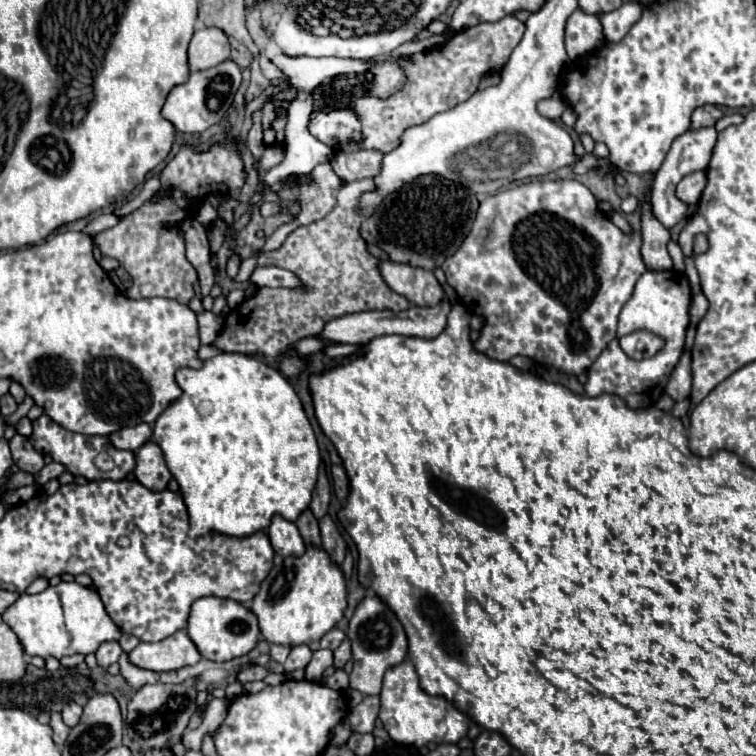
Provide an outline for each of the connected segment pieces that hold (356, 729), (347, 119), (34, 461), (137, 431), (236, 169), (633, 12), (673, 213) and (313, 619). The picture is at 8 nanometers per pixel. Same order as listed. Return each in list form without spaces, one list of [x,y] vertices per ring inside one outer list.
[[[365,697],[357,707],[349,711],[349,721],[351,721],[351,731],[353,733],[373,733],[375,719],[379,713],[379,697]]]
[[[337,109],[331,113],[313,111],[309,121],[309,131],[317,139],[323,139],[331,149],[335,149],[341,141],[347,139],[359,139],[361,135],[361,123],[357,121],[357,115],[353,109]]]
[[[15,434],[13,436],[13,443],[9,443],[11,447],[11,455],[13,455],[13,463],[27,473],[39,473],[41,467],[45,465],[43,455],[37,453],[28,438]]]
[[[139,423],[135,427],[125,427],[117,433],[111,433],[111,441],[117,449],[137,451],[143,443],[147,443],[153,435],[153,427],[149,423]]]
[[[225,141],[211,145],[201,153],[197,153],[191,145],[181,147],[179,153],[161,169],[159,177],[159,191],[137,211],[123,217],[123,221],[115,227],[97,233],[93,243],[99,247],[101,255],[117,259],[131,275],[133,287],[131,293],[125,293],[129,299],[169,297],[179,303],[189,303],[195,295],[193,283],[197,281],[197,271],[185,257],[183,231],[177,227],[189,217],[189,205],[201,201],[201,197],[209,193],[231,195],[243,187],[247,173],[239,149],[233,147],[233,141]]]
[[[625,3],[621,5],[621,9],[615,9],[613,13],[599,15],[605,39],[609,43],[619,43],[625,37],[625,33],[631,29],[631,25],[641,19],[643,13],[641,9],[643,7],[639,3]]]
[[[689,127],[683,135],[675,137],[661,169],[655,173],[655,183],[653,183],[653,193],[651,193],[651,213],[657,221],[661,221],[665,225],[665,229],[671,229],[675,223],[679,223],[683,217],[687,217],[687,205],[681,199],[677,199],[675,187],[685,175],[707,169],[715,141],[717,141],[715,127],[699,127],[699,129]]]
[[[309,547],[303,557],[287,557],[281,571],[271,569],[261,583],[261,591],[251,601],[251,611],[257,615],[261,635],[269,643],[295,647],[321,639],[337,625],[347,607],[347,585],[339,567],[335,567],[323,549]]]

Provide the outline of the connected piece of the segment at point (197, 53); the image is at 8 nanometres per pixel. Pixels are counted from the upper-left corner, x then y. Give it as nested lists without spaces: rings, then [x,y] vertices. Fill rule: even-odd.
[[[201,27],[195,31],[189,43],[189,69],[203,71],[211,69],[229,59],[229,41],[221,29]]]

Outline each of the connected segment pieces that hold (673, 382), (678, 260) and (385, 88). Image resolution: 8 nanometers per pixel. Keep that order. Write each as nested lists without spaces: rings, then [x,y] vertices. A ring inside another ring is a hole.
[[[684,351],[681,361],[677,363],[677,367],[673,369],[669,383],[667,383],[667,391],[673,399],[687,399],[691,393],[692,374],[691,374],[691,353]]]
[[[669,241],[669,243],[667,243],[667,251],[669,251],[671,259],[673,259],[675,269],[677,269],[677,271],[685,271],[685,265],[683,265],[683,251],[681,251],[681,247],[679,247],[675,241]]]
[[[391,59],[383,65],[375,65],[369,71],[375,73],[375,81],[369,87],[369,93],[377,97],[389,97],[389,93],[393,93],[393,89],[397,89],[401,81],[405,81],[405,75],[401,73],[401,65],[397,65],[397,59]]]

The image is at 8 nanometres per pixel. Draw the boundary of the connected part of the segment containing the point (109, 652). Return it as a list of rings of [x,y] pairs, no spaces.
[[[105,641],[105,643],[97,649],[95,657],[97,657],[97,663],[99,663],[101,667],[109,667],[111,663],[115,663],[115,661],[119,659],[121,653],[123,653],[123,649],[121,649],[121,645],[119,645],[117,641]]]

